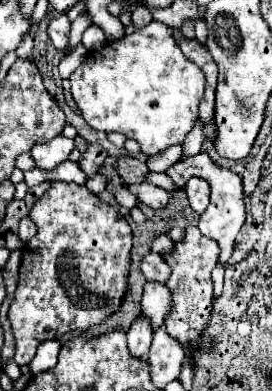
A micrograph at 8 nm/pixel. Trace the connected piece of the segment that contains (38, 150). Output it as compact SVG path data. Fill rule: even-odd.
M58 135L58 137L54 137L52 141L48 141L44 145L36 145L30 153L34 157L37 168L50 171L64 160L67 160L74 148L74 139Z

